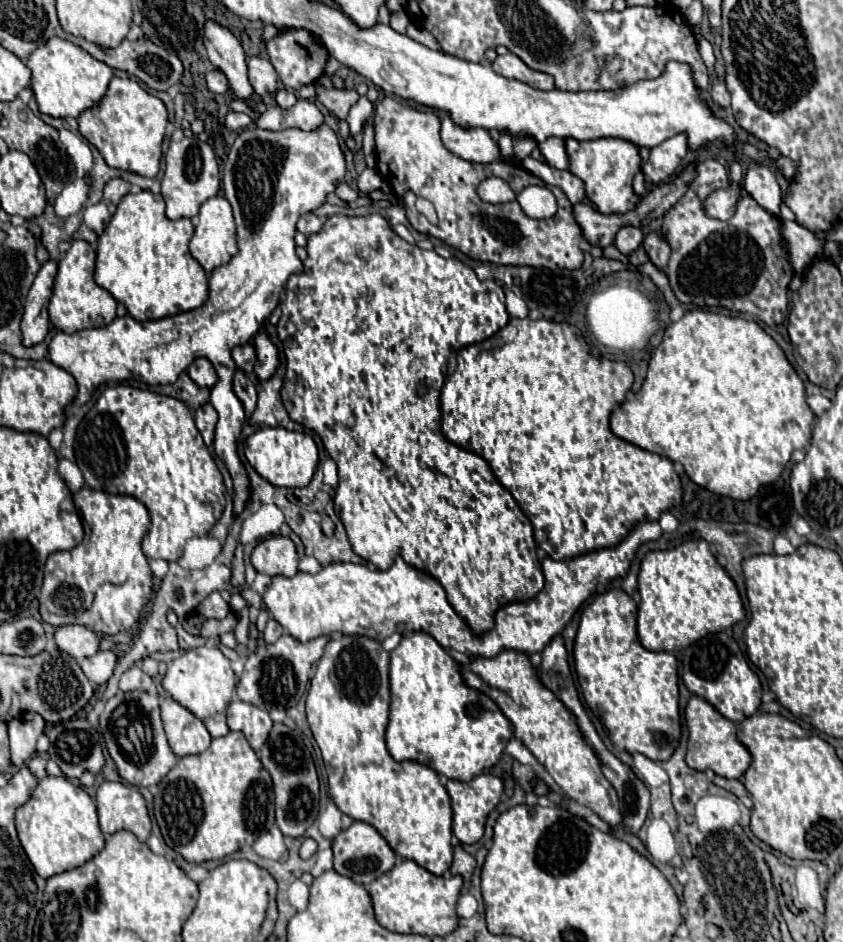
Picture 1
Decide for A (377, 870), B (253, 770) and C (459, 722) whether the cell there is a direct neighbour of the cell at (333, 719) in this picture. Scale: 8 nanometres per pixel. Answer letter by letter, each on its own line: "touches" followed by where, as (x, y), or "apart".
A: touches (380, 834)
B: apart
C: touches (387, 724)

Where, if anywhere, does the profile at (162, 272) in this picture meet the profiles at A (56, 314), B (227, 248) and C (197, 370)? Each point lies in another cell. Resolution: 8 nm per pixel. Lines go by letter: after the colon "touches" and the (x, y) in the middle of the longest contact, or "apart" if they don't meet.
A: touches (100, 285)
B: touches (191, 252)
C: apart

